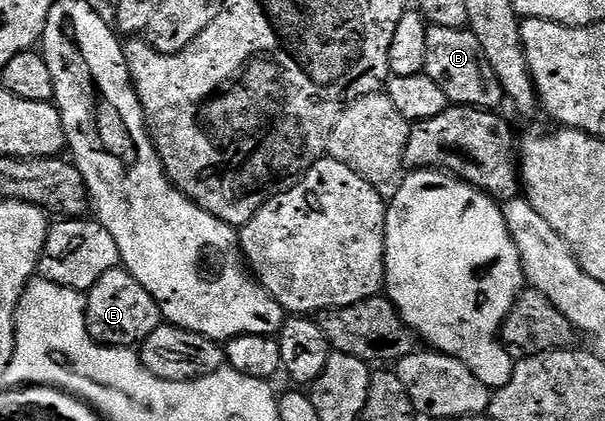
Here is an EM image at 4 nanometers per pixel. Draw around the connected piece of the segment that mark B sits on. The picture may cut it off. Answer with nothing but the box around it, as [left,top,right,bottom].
[425,26,505,111]

